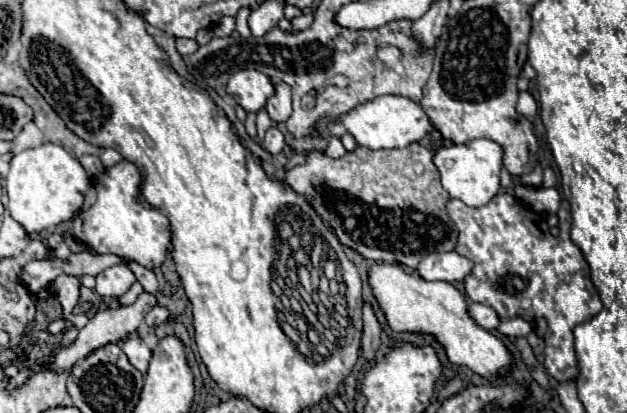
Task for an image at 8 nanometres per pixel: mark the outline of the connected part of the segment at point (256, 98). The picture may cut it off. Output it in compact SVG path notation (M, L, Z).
M246 69L246 71L238 71L230 77L226 91L236 99L236 103L244 111L256 113L266 105L270 95L274 95L274 85L260 71Z

